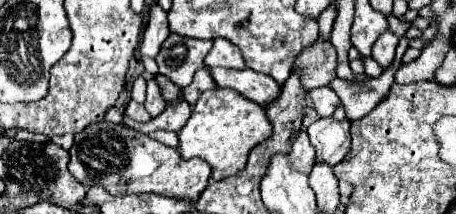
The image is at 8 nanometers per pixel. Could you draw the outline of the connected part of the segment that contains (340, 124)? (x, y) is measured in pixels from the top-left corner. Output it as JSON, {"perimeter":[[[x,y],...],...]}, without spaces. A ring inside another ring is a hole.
{"perimeter":[[[325,117],[313,123],[309,129],[311,145],[315,147],[315,161],[335,167],[343,161],[351,147],[349,121],[337,121],[335,117]]]}

